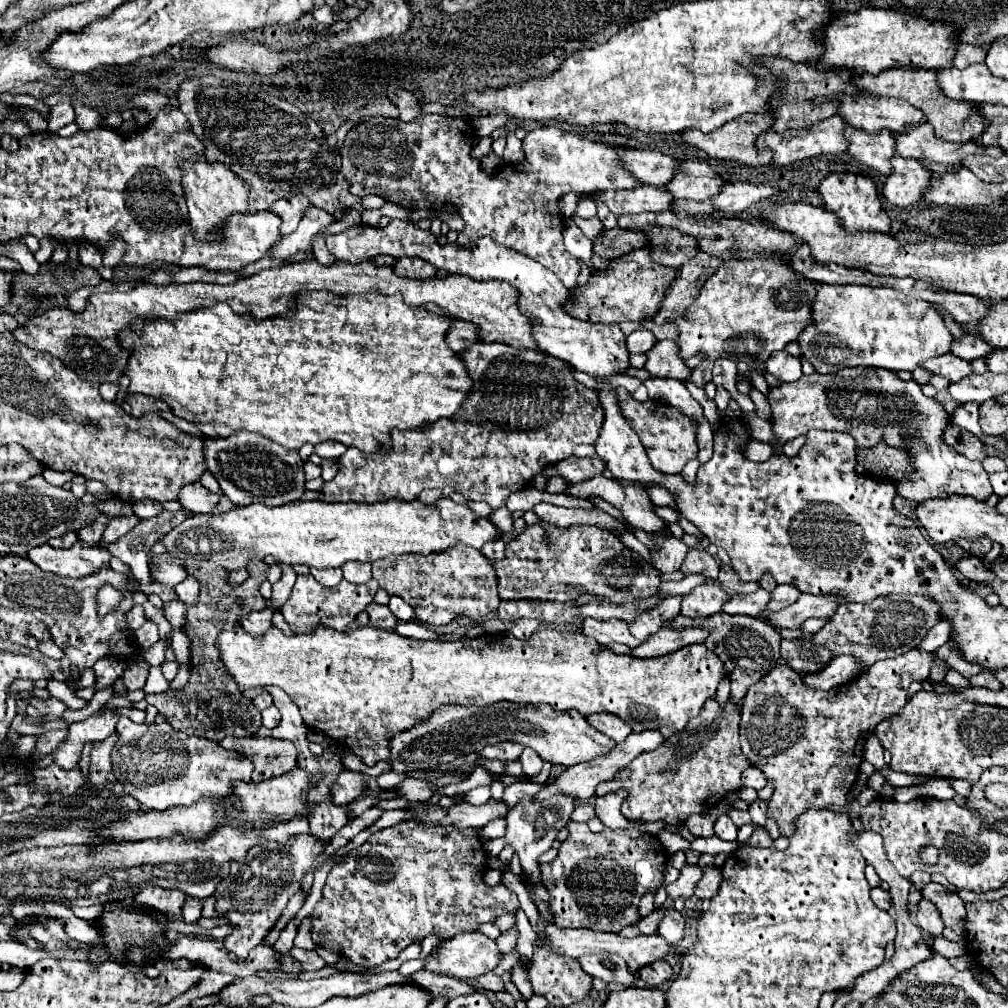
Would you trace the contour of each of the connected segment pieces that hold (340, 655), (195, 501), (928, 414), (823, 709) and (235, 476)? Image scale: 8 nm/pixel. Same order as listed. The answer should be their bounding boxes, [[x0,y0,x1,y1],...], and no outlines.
[[218,627,726,767],[178,483,218,513],[768,367,992,501],[740,649,934,839],[204,431,304,507]]

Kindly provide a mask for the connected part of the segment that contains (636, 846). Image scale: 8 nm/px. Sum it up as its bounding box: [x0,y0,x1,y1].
[540,821,668,933]

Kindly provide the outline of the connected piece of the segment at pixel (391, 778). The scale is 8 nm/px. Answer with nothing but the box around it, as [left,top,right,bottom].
[378,771,410,789]

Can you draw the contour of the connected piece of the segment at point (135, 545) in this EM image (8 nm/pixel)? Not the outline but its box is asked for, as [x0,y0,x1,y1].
[108,511,186,585]

